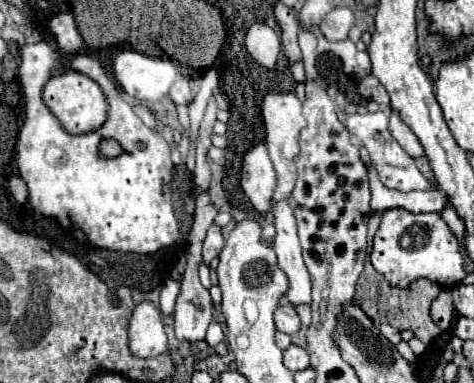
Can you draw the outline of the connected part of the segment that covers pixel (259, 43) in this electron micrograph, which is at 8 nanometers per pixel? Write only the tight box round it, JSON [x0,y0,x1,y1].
[245,23,285,69]

